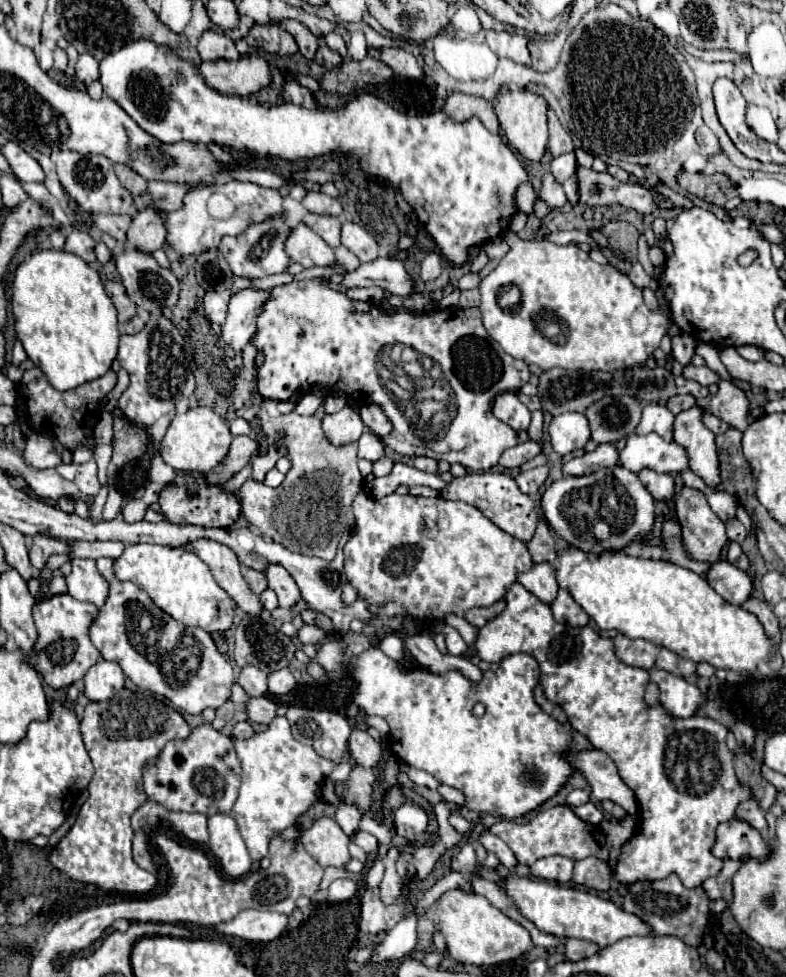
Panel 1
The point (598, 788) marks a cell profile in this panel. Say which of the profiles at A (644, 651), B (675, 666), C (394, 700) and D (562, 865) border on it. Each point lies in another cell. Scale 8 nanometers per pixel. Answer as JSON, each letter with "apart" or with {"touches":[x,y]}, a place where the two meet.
{"A":"apart","B":"apart","C":{"touches":[568,762]},"D":"apart"}

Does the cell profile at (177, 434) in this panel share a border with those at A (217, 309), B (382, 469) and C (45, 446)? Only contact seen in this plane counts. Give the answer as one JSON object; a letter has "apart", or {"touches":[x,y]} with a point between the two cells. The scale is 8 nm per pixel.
{"A":"apart","B":"apart","C":"apart"}

